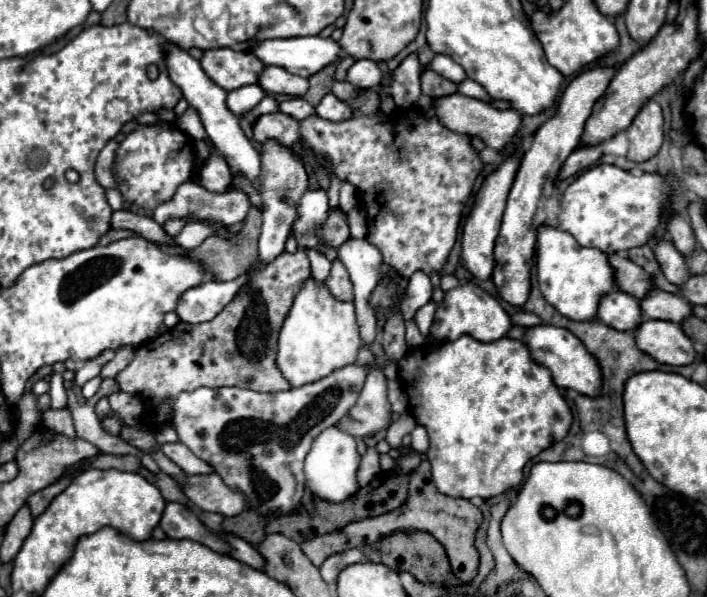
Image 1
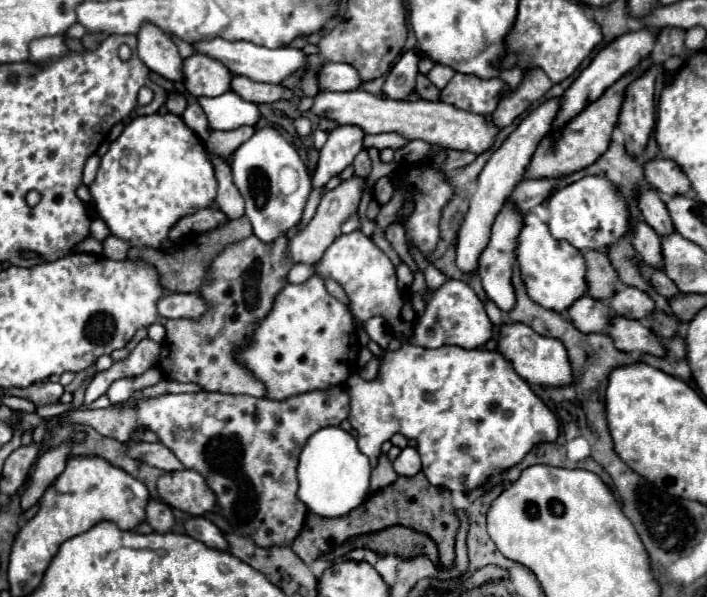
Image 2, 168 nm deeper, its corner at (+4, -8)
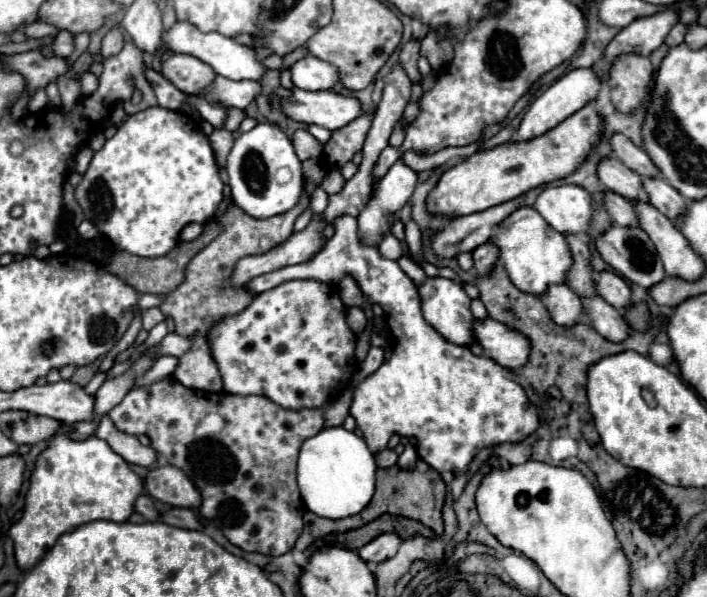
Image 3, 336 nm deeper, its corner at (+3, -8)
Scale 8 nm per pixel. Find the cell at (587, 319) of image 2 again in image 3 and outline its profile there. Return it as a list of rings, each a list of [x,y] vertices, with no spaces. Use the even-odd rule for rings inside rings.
[[[565,283],[557,287],[549,287],[549,295],[545,295],[545,305],[551,315],[551,319],[557,325],[573,327],[583,321],[585,315],[585,303],[583,299]]]

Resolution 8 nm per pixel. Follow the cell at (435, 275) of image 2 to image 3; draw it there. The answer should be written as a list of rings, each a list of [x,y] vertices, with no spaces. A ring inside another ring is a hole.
[[[411,219],[404,225],[405,229],[405,241],[409,245],[409,253],[411,257],[417,261],[417,263],[423,263],[423,251],[421,251],[421,245],[423,245],[423,239],[421,239],[421,231],[418,224]]]

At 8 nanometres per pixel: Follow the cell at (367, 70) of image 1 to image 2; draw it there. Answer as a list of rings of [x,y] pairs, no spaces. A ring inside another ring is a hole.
[[[324,63],[316,79],[322,91],[354,91],[362,85],[358,71],[346,63]]]

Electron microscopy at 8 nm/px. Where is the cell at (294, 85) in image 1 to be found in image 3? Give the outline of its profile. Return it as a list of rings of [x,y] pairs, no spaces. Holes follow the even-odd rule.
[[[219,75],[213,87],[203,93],[203,97],[209,101],[217,101],[225,107],[245,109],[253,99],[259,97],[259,93],[261,85],[257,81],[233,81]]]

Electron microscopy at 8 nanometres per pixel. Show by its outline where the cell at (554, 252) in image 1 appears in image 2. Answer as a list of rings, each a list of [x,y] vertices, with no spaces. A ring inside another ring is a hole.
[[[524,213],[522,217],[522,229],[516,237],[516,263],[520,265],[520,275],[526,285],[528,297],[552,311],[566,311],[576,299],[586,295],[586,263],[580,251],[572,247],[570,243],[552,239],[548,225],[540,221],[534,213]]]

